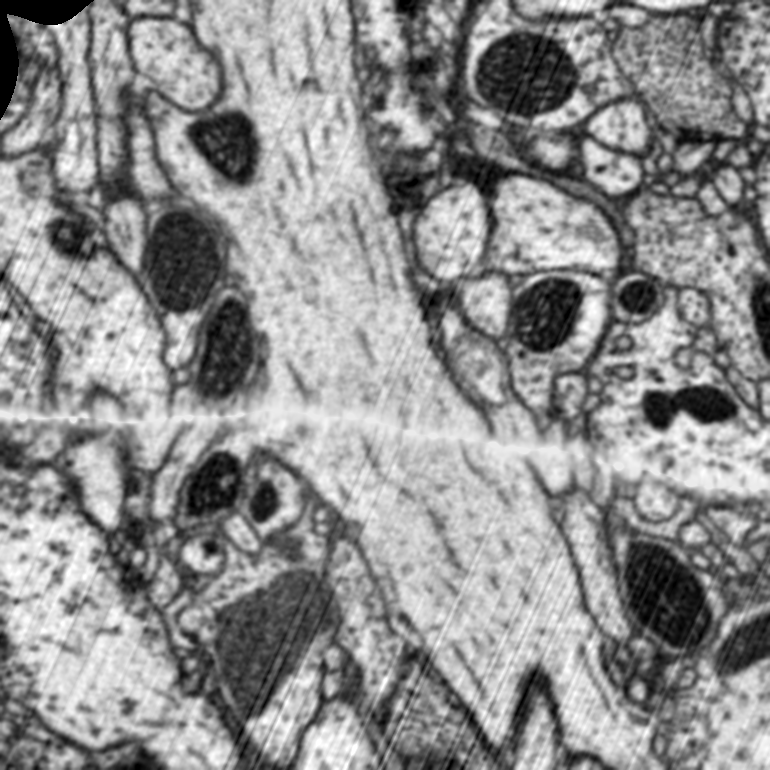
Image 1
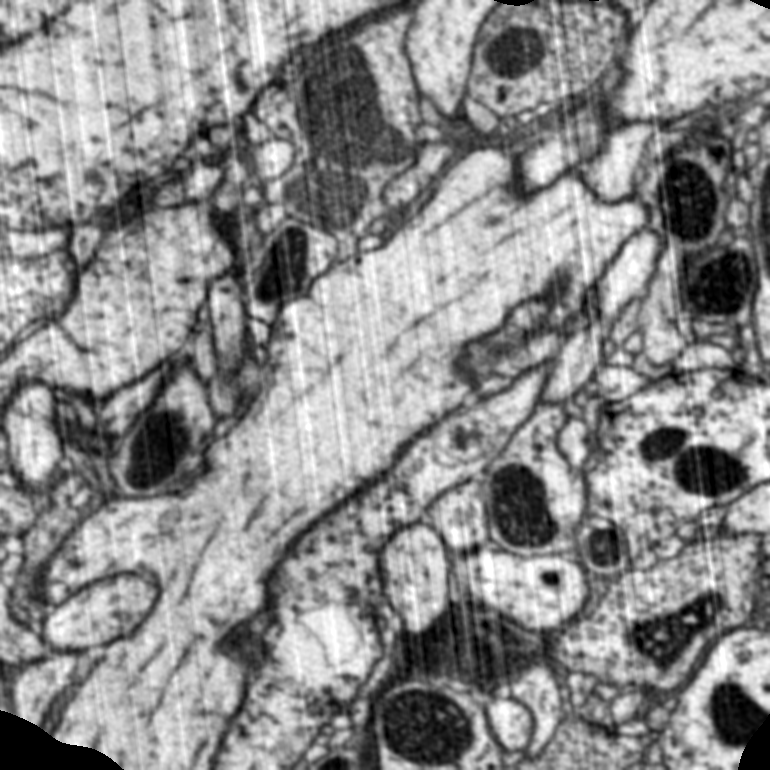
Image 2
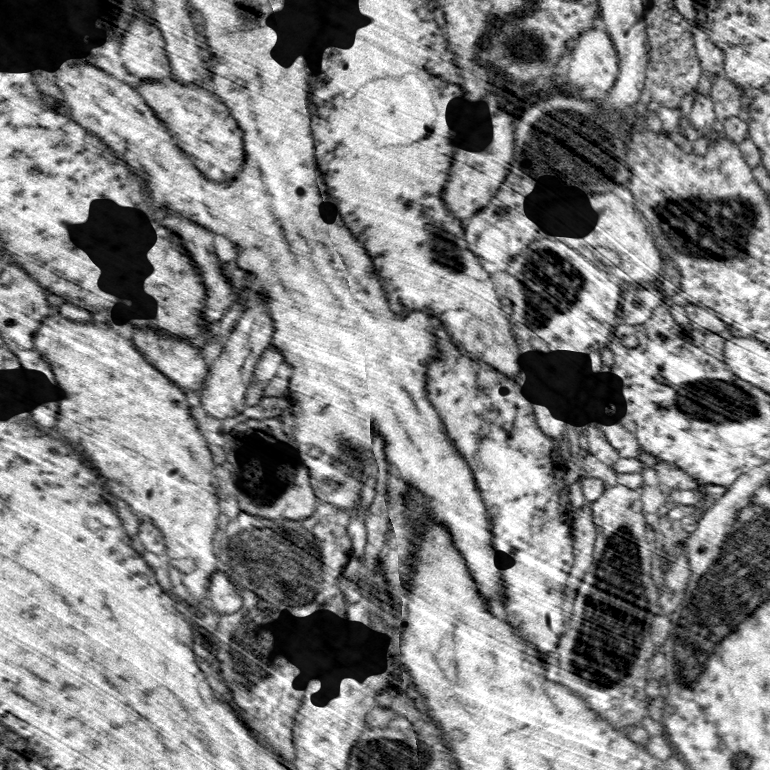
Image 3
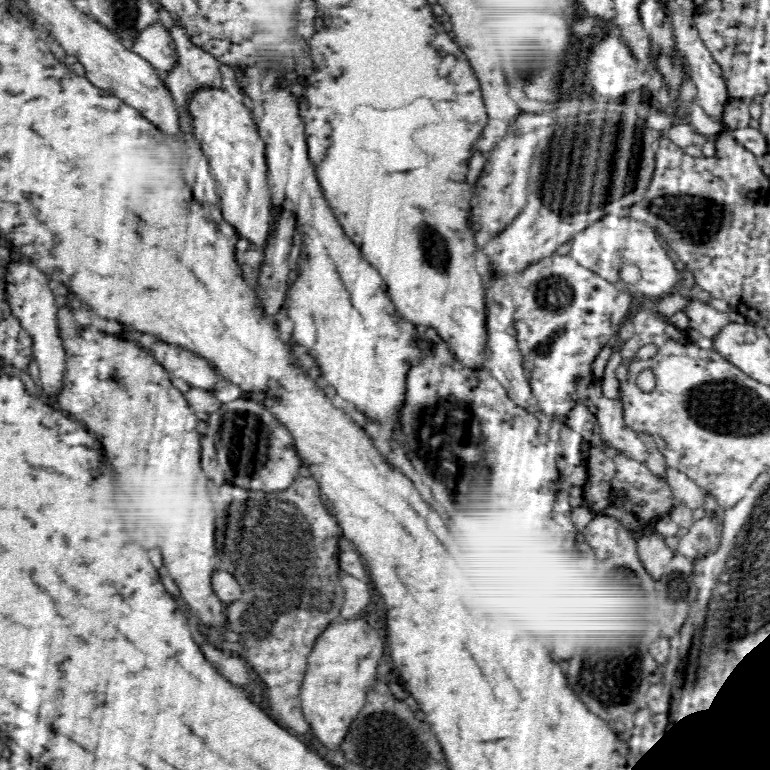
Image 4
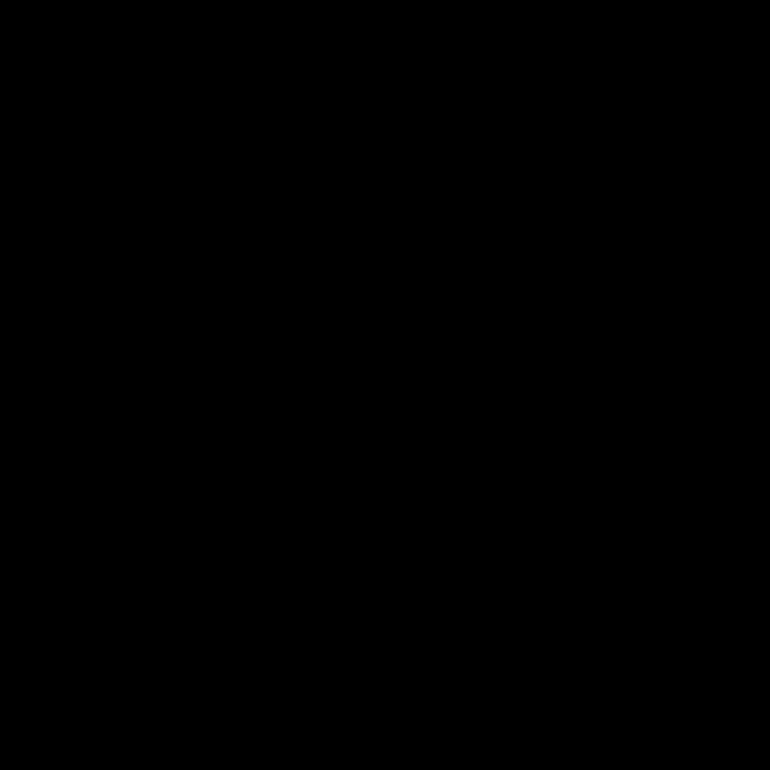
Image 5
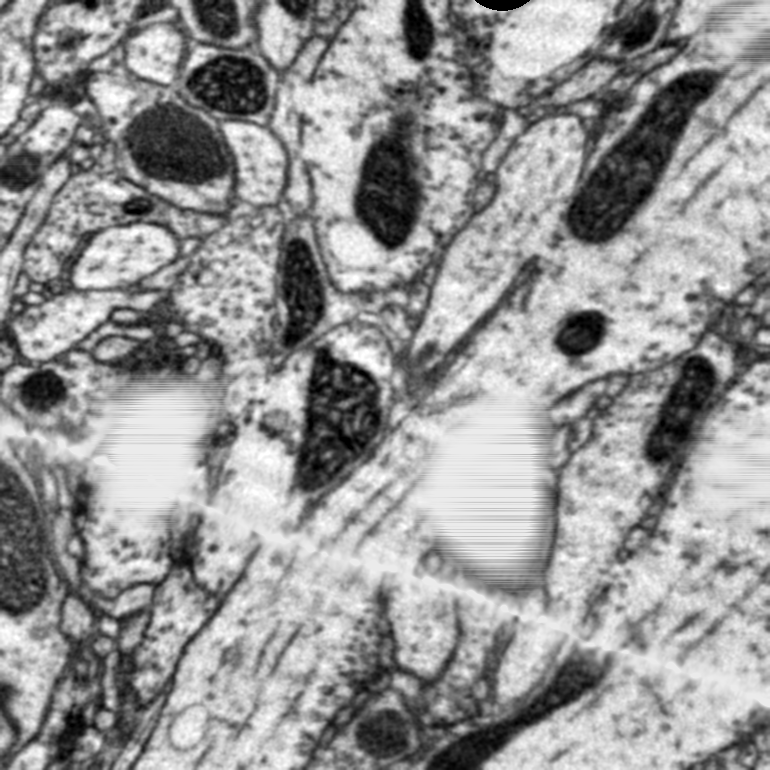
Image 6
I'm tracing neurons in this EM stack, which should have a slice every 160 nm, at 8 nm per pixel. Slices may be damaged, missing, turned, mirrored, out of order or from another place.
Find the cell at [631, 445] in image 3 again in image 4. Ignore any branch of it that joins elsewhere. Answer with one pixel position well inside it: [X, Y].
[613, 427]

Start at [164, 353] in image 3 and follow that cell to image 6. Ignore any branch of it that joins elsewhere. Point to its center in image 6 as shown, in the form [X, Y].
[572, 408]

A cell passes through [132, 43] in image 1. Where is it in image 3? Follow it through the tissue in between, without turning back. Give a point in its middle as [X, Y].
[204, 129]

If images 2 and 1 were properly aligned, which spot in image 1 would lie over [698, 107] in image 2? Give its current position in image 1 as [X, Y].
[601, 750]

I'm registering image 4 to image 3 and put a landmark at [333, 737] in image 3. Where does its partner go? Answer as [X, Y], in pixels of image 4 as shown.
[339, 712]

